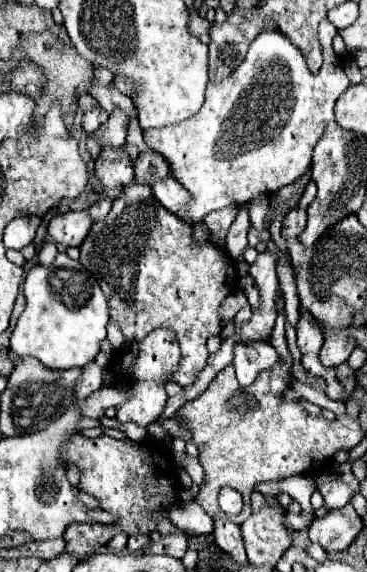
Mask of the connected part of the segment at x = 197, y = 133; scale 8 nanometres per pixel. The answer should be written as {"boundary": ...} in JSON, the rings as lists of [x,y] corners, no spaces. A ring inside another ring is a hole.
{"boundary":[[[322,20],[319,24],[318,40],[322,44],[324,64],[316,76],[308,72],[304,56],[296,46],[292,46],[292,42],[284,34],[276,30],[266,30],[256,36],[256,40],[248,48],[246,58],[230,76],[222,80],[210,76],[206,86],[206,102],[198,114],[178,124],[144,130],[144,142],[148,144],[148,148],[160,152],[166,158],[172,176],[192,196],[192,202],[178,212],[180,220],[188,224],[198,224],[206,214],[214,210],[238,202],[246,204],[256,194],[270,196],[280,188],[296,182],[308,170],[312,160],[312,148],[320,140],[326,124],[334,120],[336,100],[350,86],[350,80],[344,74],[342,60],[332,50],[332,38],[336,36],[336,28],[328,20]]]}

